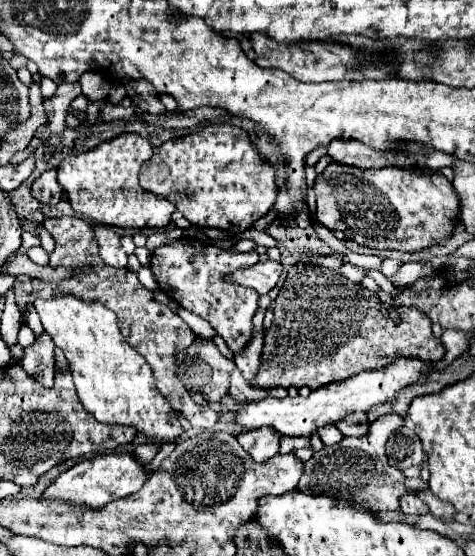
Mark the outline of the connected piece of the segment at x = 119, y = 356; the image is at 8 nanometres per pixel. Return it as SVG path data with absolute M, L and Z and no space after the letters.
M55 295L51 299L37 299L35 309L41 317L41 323L45 331L51 335L53 343L63 349L69 367L73 371L77 395L83 403L83 407L101 423L119 423L119 425L131 425L139 433L145 433L147 437L157 437L159 441L173 441L177 435L183 433L181 425L173 417L173 409L165 397L161 397L155 381L153 371L149 369L149 363L125 341L125 337L119 331L117 315L95 301L79 301L79 297L73 295Z

